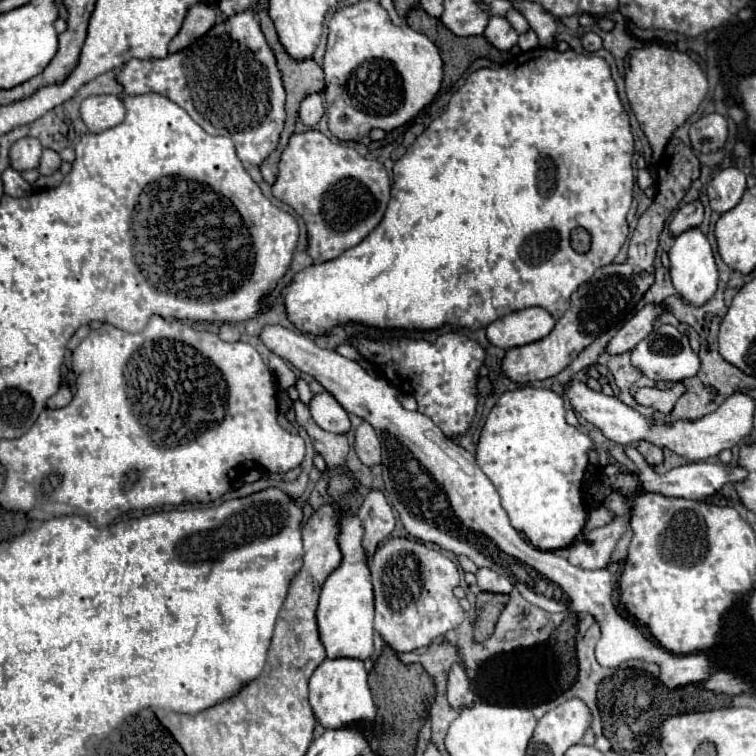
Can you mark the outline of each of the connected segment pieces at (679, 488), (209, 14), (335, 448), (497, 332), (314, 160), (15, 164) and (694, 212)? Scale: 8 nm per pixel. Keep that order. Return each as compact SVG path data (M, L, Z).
M627 447L625 455L639 467L639 479L643 481L643 487L647 491L655 491L667 497L685 497L685 499L705 499L717 491L721 491L725 485L729 483L741 483L747 479L747 471L741 465L717 465L717 463L707 463L707 461L699 461L699 463L687 463L681 467L671 469L665 475L657 475L641 457L641 453L635 447Z
M197 3L197 5L189 7L189 11L185 15L185 21L181 25L181 31L169 43L169 53L181 51L187 45L191 45L195 39L205 35L215 25L215 19L217 19L217 15L209 5Z
M295 401L295 403L293 403L293 409L295 409L295 415L297 415L299 425L305 427L305 431L307 431L309 437L311 437L313 447L317 449L317 453L323 455L327 467L329 467L329 469L337 469L337 467L345 465L347 453L349 453L347 437L345 437L345 435L337 435L337 433L323 431L323 429L311 419L309 409L307 409L305 403Z
M529 307L509 313L487 327L487 339L495 347L513 349L543 339L551 333L557 319L543 307Z
M315 129L291 135L289 145L281 153L277 181L273 183L273 195L293 207L303 217L309 233L309 255L315 263L337 259L343 251L361 243L383 219L389 203L389 189L391 183L383 163L375 159L365 159L355 149L335 143Z
M25 137L19 139L11 151L9 151L9 163L15 171L27 171L27 169L37 169L39 159L41 159L43 145L35 137Z
M691 201L691 203L683 205L675 213L675 217L673 217L671 225L669 225L671 235L679 235L679 233L683 233L687 229L699 227L701 221L703 221L703 213L705 213L705 209L703 209L703 203L701 201Z

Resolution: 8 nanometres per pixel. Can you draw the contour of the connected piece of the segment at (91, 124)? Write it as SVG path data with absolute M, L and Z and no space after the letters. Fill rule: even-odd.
M93 95L81 103L81 119L91 133L101 133L125 119L125 103L117 95Z

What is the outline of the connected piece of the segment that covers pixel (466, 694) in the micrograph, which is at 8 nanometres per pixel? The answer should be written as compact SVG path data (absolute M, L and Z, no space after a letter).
M453 663L451 671L449 671L449 681L447 681L447 699L449 705L457 711L461 709L469 709L475 703L475 695L469 683L469 677L465 675L463 667Z

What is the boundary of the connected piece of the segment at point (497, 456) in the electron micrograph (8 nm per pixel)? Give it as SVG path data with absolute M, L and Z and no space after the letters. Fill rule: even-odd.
M521 387L507 391L491 409L477 443L477 465L499 491L511 525L543 551L571 545L581 535L587 512L580 489L589 451L595 443L565 423L563 399L549 389Z

